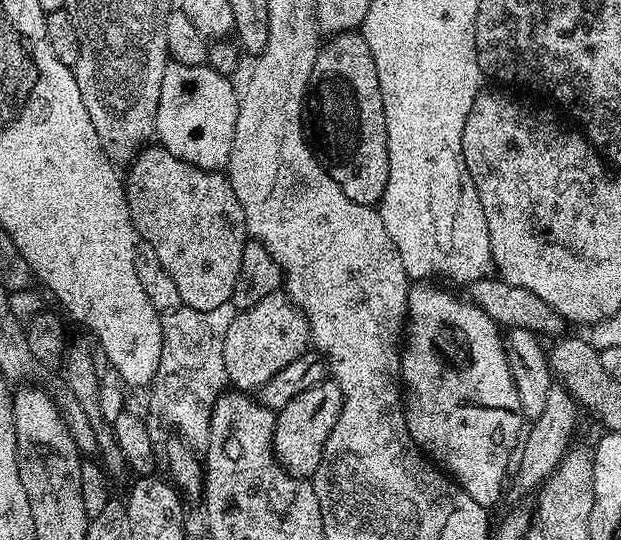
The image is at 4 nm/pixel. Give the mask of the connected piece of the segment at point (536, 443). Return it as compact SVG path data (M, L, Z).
M559 385L552 386L549 395L546 397L546 406L542 409L542 417L531 420L530 426L523 436L522 446L518 451L520 468L517 471L515 468L514 478L510 483L510 491L516 495L528 495L533 490L533 494L543 484L544 480L556 470L556 466L564 459L570 449L570 442L568 443L568 441L572 437L572 430L576 427L576 411L578 412L576 398L566 388Z

